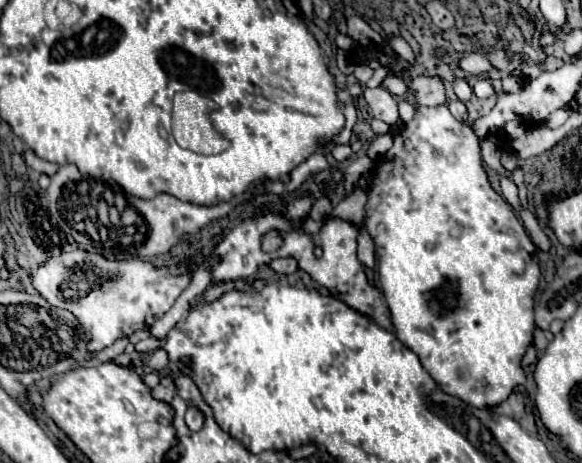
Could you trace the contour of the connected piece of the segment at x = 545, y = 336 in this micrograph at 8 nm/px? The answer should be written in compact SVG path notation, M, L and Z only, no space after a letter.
M535 329L533 344L537 349L538 354L541 356L545 351L548 343L553 339L553 334L550 331L543 331L540 329Z

